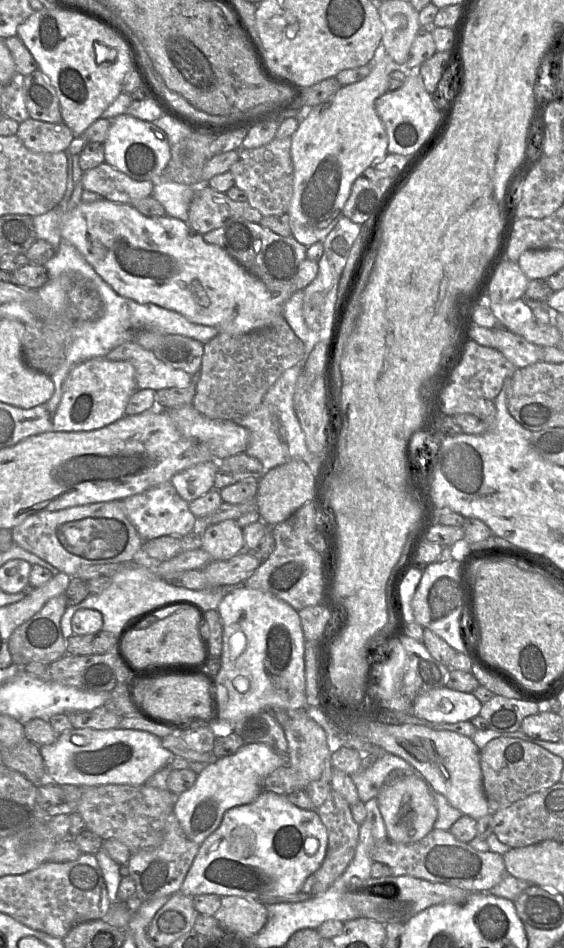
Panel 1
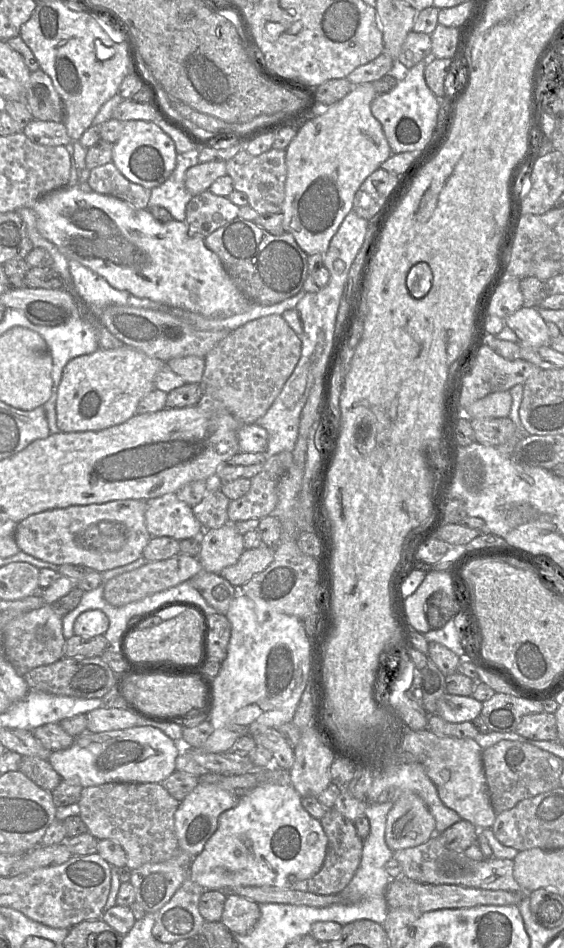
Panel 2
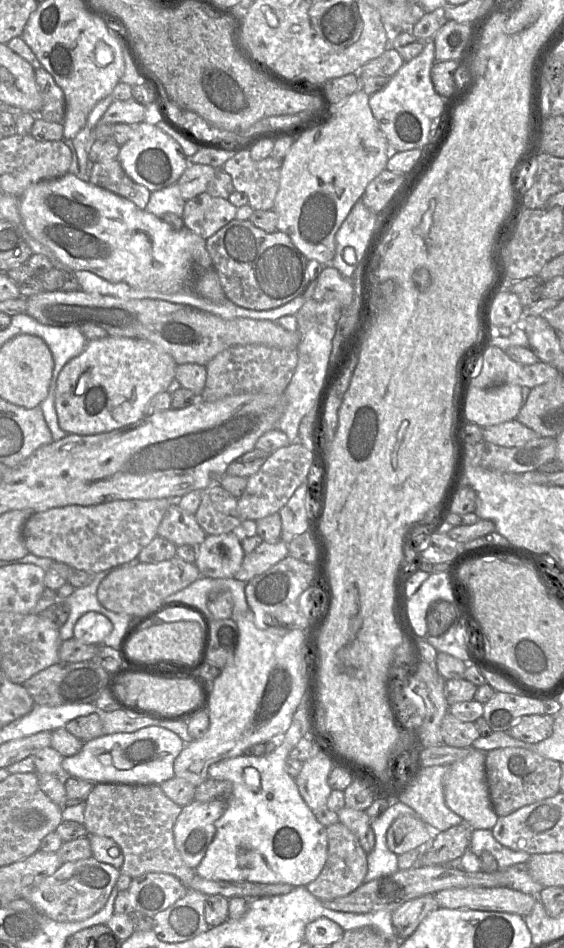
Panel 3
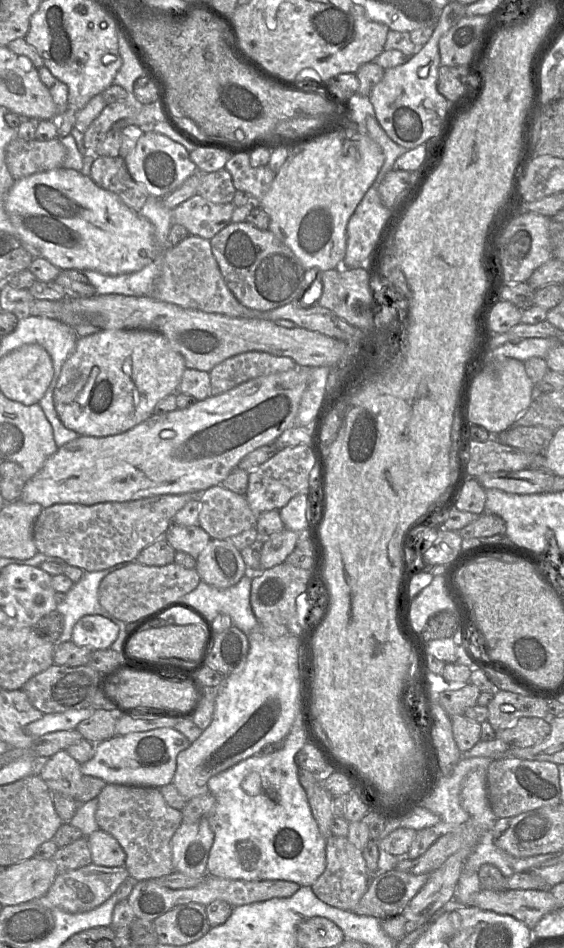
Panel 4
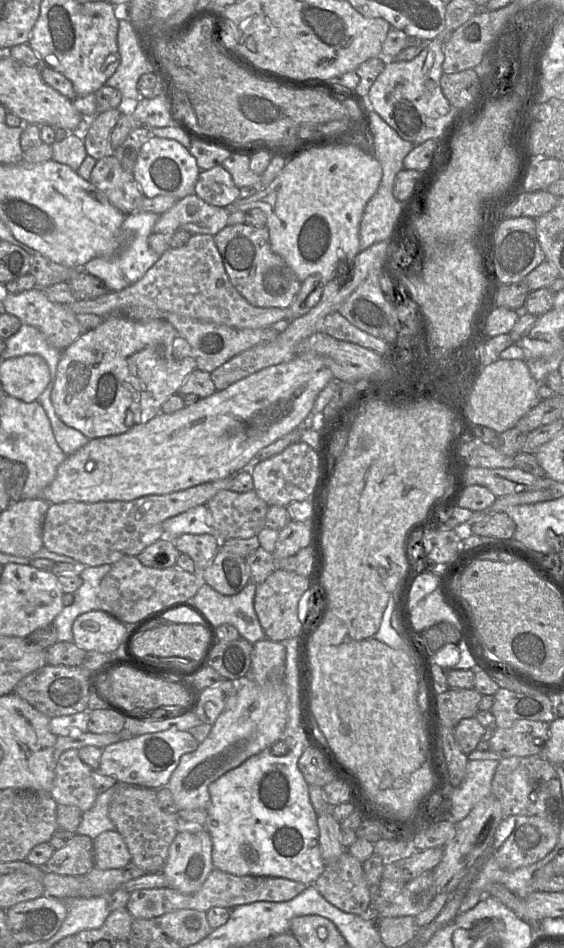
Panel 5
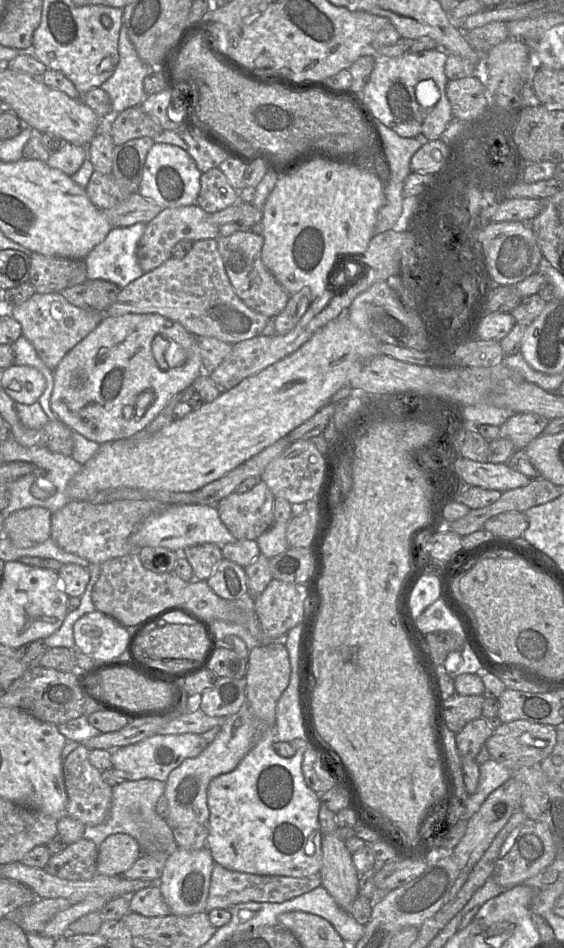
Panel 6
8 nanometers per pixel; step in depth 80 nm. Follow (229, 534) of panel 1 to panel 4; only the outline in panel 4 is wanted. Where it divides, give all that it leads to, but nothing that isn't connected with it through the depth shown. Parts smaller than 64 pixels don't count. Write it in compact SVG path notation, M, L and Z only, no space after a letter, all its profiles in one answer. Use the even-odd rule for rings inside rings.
M230 538L211 539L196 559L196 570L207 584L226 589L247 574L241 552Z

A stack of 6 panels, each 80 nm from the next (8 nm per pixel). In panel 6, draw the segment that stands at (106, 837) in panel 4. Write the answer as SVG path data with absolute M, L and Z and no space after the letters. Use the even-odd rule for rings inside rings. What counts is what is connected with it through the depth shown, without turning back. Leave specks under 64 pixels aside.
M112 834L98 846L96 870L105 876L122 875L140 856L141 848L134 837Z

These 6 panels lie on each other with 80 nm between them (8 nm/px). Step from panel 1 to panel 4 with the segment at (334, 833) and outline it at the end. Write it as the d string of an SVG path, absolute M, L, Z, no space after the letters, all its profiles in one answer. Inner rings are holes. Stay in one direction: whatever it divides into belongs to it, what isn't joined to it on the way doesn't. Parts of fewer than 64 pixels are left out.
M330 835L326 838L326 867L311 885L314 894L324 903L351 911L366 892L372 874L369 873L362 851L349 842L347 837Z

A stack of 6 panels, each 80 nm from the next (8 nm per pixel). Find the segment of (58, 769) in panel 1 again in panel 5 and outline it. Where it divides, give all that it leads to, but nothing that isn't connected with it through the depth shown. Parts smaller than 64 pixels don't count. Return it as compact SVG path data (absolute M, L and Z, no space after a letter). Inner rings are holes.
M166 730L133 736L103 748L98 771L111 776L117 783L126 783L158 790L168 785L183 754L197 750L200 742L188 731Z

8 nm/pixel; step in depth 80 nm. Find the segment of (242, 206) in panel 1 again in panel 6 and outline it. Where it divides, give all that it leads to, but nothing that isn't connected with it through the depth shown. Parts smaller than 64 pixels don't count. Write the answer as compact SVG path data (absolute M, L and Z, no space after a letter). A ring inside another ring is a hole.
M198 204L165 208L146 225L136 250L138 263L142 270L147 273L172 257L173 248L179 241L217 239L219 233L220 226L212 223L211 214L205 212Z

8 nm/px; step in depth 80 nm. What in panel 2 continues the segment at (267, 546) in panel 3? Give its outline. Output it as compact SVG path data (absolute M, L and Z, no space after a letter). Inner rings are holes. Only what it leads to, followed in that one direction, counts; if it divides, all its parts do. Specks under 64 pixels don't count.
M265 545L253 549L245 549L238 561L224 568L220 575L231 585L240 588L254 575L265 570L274 559L275 548Z

